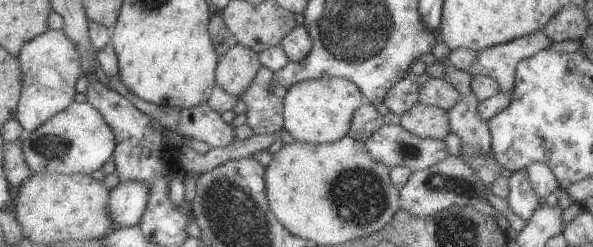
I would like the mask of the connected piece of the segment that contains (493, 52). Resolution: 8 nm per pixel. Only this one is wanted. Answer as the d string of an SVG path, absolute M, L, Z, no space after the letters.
M543 30L535 31L535 33L531 33L531 35L526 35L504 44L494 45L487 49L477 51L471 51L467 48L455 49L455 51L451 50L447 61L453 64L457 69L467 71L469 75L492 77L497 81L500 93L503 91L503 93L509 93L509 95L513 96L515 92L517 63L522 59L535 55L538 51L548 50L549 47L551 47L551 43L553 43L553 41L543 33Z

